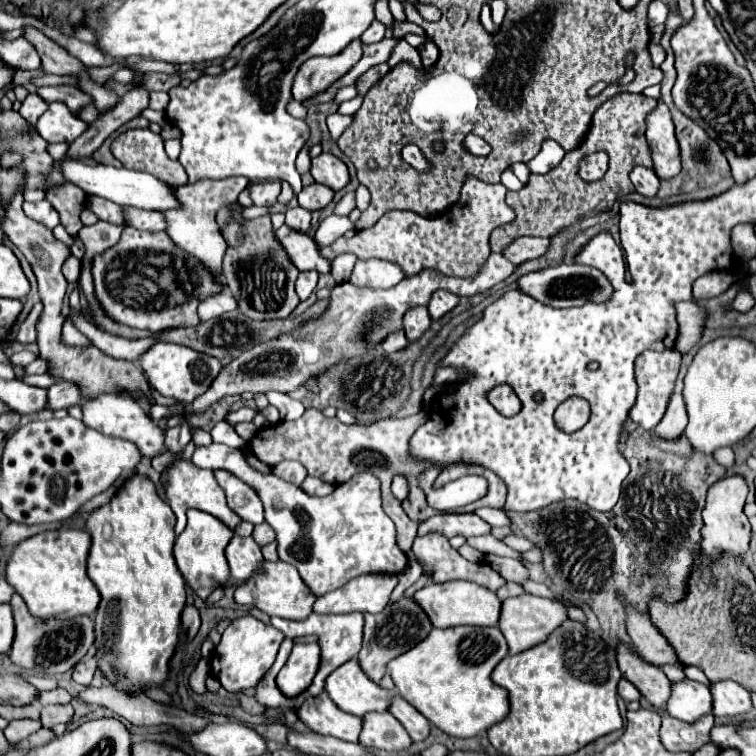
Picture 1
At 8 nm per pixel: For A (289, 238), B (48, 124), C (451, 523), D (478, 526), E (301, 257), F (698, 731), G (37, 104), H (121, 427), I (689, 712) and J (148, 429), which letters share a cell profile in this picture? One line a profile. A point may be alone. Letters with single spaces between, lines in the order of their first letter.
A E
B
C D
F
G
H J
I

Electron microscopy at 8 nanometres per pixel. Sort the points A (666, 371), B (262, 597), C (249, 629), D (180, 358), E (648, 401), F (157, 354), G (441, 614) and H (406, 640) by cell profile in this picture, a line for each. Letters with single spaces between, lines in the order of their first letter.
A E
B
C
D F
G
H

